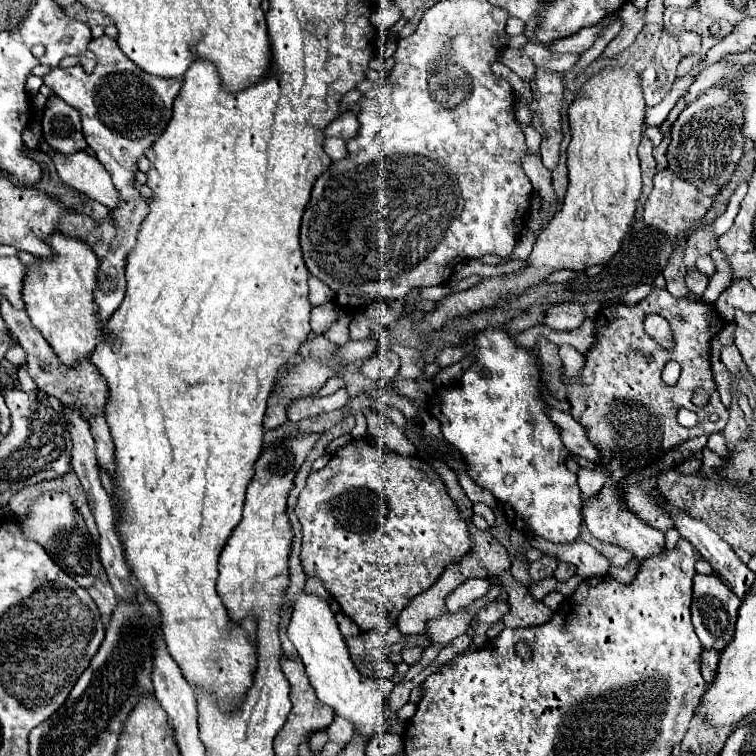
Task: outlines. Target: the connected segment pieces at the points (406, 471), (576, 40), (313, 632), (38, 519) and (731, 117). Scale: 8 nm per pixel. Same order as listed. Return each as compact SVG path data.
M373 436L357 438L355 440L355 448L341 448L341 450L337 450L325 468L321 468L319 472L311 472L309 478L307 478L307 486L303 488L303 492L297 498L295 514L297 514L299 522L301 522L301 534L303 534L301 564L303 564L305 572L313 574L313 576L317 576L317 578L321 578L325 582L325 588L329 590L329 594L335 596L335 600L339 602L341 610L361 630L373 630L373 628L379 628L379 626L387 626L387 628L395 626L401 610L411 602L413 596L429 590L437 582L437 578L443 574L447 564L455 564L455 560L463 560L473 550L473 542L469 538L467 522L461 518L455 500L451 500L451 496L447 494L447 488L445 488L443 480L431 468L431 464L425 462L423 458L419 458L419 456L399 456L399 454L391 452L383 442L379 442Z
M597 24L597 26L591 26L591 28L583 28L575 36L557 40L555 44L549 46L549 50L563 52L563 54L583 54L585 50L589 50L593 46L593 42L599 38L599 34L603 30L605 30L605 24Z
M301 590L301 594L297 594L293 600L293 612L287 624L287 636L293 642L307 670L311 686L315 688L315 694L323 704L331 706L337 716L351 720L355 730L363 734L367 740L371 740L377 734L387 732L389 718L393 716L393 712L389 710L389 706L383 710L379 708L383 702L383 696L379 690L383 692L385 703L387 703L394 684L389 680L365 678L355 670L349 658L345 636L339 632L335 614L329 610L325 600Z
M47 492L39 496L31 506L31 512L27 514L27 520L23 524L23 536L27 540L39 542L47 550L47 554L85 590L91 588L95 578L103 572L103 566L99 564L97 546L67 494Z
M723 88L705 90L689 108L685 108L671 128L671 144L667 148L669 168L683 180L697 186L703 194L715 196L733 176L743 156L741 106L731 92Z

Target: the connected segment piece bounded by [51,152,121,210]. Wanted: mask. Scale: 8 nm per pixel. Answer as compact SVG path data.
M51 152L51 160L63 184L83 192L111 210L119 206L119 190L115 188L111 174L95 156L87 152L75 152L71 156L59 156Z

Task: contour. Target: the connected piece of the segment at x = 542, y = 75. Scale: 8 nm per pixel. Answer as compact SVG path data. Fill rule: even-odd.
M537 68L535 80L531 80L531 92L533 92L533 102L529 104L531 126L541 134L539 156L543 160L543 166L553 170L559 162L559 146L563 142L561 74Z

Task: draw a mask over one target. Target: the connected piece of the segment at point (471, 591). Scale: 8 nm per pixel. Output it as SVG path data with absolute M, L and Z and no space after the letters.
M469 578L461 586L457 586L449 596L447 596L447 608L451 614L457 614L465 608L469 608L473 602L483 598L489 592L491 584L487 580L479 578Z

